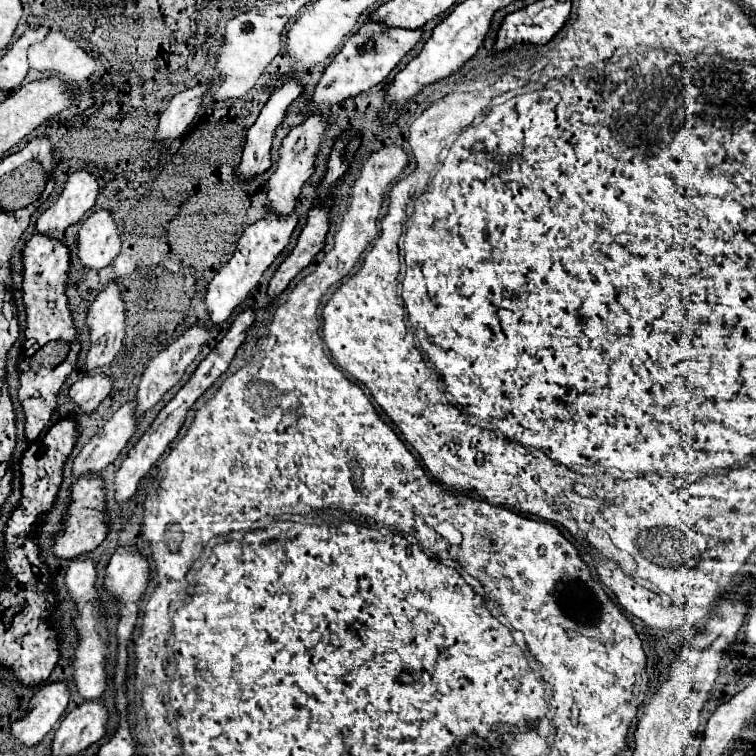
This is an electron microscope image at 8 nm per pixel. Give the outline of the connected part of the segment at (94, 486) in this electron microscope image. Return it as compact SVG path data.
M97 474L83 476L71 486L71 502L65 508L59 530L51 536L51 550L59 560L73 560L83 554L89 554L97 548L107 534L107 520L103 516L103 486Z

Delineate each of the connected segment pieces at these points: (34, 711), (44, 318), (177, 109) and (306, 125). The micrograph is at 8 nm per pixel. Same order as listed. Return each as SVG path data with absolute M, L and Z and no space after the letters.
M51 682L43 686L31 700L31 708L25 716L17 718L9 726L9 736L21 746L33 746L55 726L69 702L69 690L63 682Z
M35 234L23 248L21 252L21 260L23 260L23 306L25 306L25 344L23 346L23 355L18 359L18 369L24 368L24 355L33 356L43 344L51 342L51 340L65 340L69 342L69 354L67 358L61 362L61 384L55 386L63 386L65 378L71 374L71 370L75 368L75 360L77 360L77 352L79 352L79 342L75 336L75 326L71 320L71 310L67 306L67 296L65 296L65 284L67 284L67 272L69 272L69 250L65 244L61 244L57 238L49 238L43 234Z
M207 84L195 86L171 98L169 106L161 112L159 124L155 128L157 142L171 142L187 130L191 120L201 110L201 98L207 94L207 88L209 88Z
M311 114L309 118L305 118L303 124L299 124L297 128L293 128L287 138L283 140L281 148L279 148L279 158L277 158L277 170L271 174L271 178L267 180L267 198L269 198L269 214L277 214L277 216L289 216L295 210L297 204L297 196L299 190L303 186L303 182L313 174L313 162L315 162L315 152L319 148L321 136L325 132L325 120L319 114Z

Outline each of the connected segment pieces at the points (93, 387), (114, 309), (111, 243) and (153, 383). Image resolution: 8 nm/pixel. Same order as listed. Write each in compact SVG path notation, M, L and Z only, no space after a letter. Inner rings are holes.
M95 374L95 376L85 376L77 380L73 386L67 390L67 400L75 406L75 412L81 414L91 414L103 398L111 392L111 380L105 374Z
M111 282L103 292L97 294L91 304L85 326L89 330L91 348L85 356L87 370L111 364L123 346L125 336L125 308L121 300L121 288Z
M105 210L93 212L77 230L77 256L87 268L103 268L119 254L121 242L113 216Z
M201 322L201 324L193 326L193 328L189 328L177 342L173 342L171 346L167 346L165 350L161 350L161 352L147 364L147 368L145 368L145 372L143 372L143 376L141 376L139 388L137 388L137 392L135 392L135 398L133 398L133 402L137 404L137 406L135 406L135 416L141 416L141 414L147 412L149 408L153 408L153 406L161 400L161 396L163 396L171 386L175 386L175 384L179 382L179 378L183 376L185 368L195 360L195 356L199 354L201 346L203 346L207 340L209 340L209 328L207 328L207 324Z

